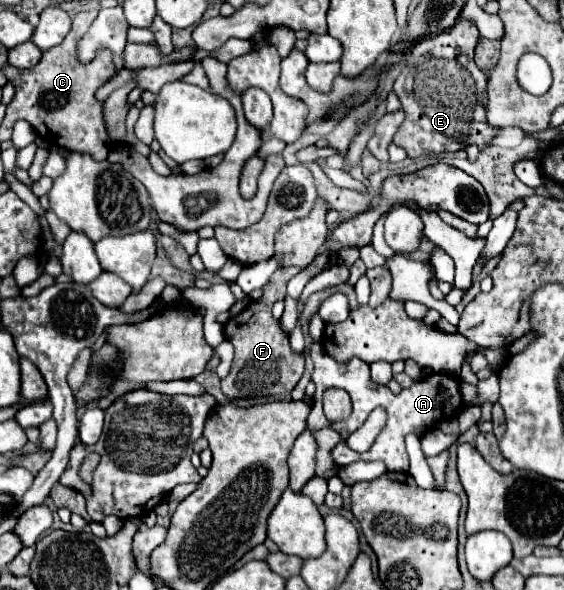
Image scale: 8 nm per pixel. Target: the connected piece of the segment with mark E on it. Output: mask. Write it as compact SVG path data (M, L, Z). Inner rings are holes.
M463 19L451 33L421 41L413 47L411 59L393 85L393 93L399 97L405 113L405 121L399 125L393 143L403 147L409 157L459 151L469 143L485 145L499 131L489 127L483 119L487 105L487 77L473 61L477 41L477 25ZM477 117L481 117L481 121L477 121Z

